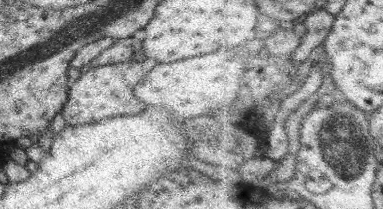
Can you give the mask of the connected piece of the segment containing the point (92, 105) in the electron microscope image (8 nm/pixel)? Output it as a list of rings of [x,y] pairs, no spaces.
[[[135,61],[95,67],[81,74],[78,80],[70,82],[68,100],[61,110],[66,125],[91,125],[103,119],[115,118],[117,115],[133,115],[143,111],[145,103],[133,95],[133,89],[135,85],[139,85],[143,75],[145,71]]]

